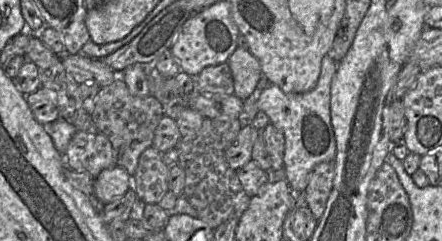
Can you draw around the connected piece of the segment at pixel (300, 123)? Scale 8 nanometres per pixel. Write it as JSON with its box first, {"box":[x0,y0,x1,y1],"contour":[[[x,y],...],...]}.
{"box":[255,54,338,195],"contour":[[[327,54],[322,59],[320,76],[313,90],[301,94],[285,94],[277,85],[269,85],[255,103],[256,109],[265,112],[270,124],[285,138],[284,179],[297,195],[304,192],[314,167],[322,162],[333,161],[336,155],[336,140],[331,124],[330,91],[337,66],[338,62],[331,54]]]}

